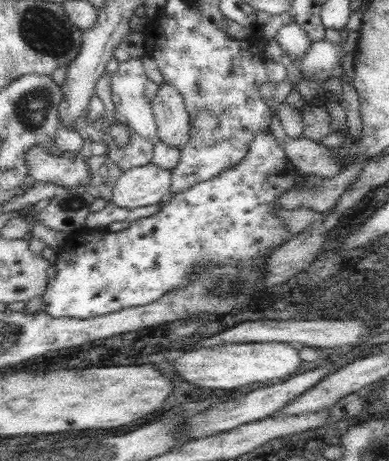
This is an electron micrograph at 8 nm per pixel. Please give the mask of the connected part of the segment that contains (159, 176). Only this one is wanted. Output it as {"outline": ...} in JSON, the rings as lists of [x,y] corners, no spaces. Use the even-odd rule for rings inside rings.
{"outline":[[[154,163],[137,166],[122,173],[111,200],[128,209],[159,204],[169,192],[171,182],[172,170]]]}

